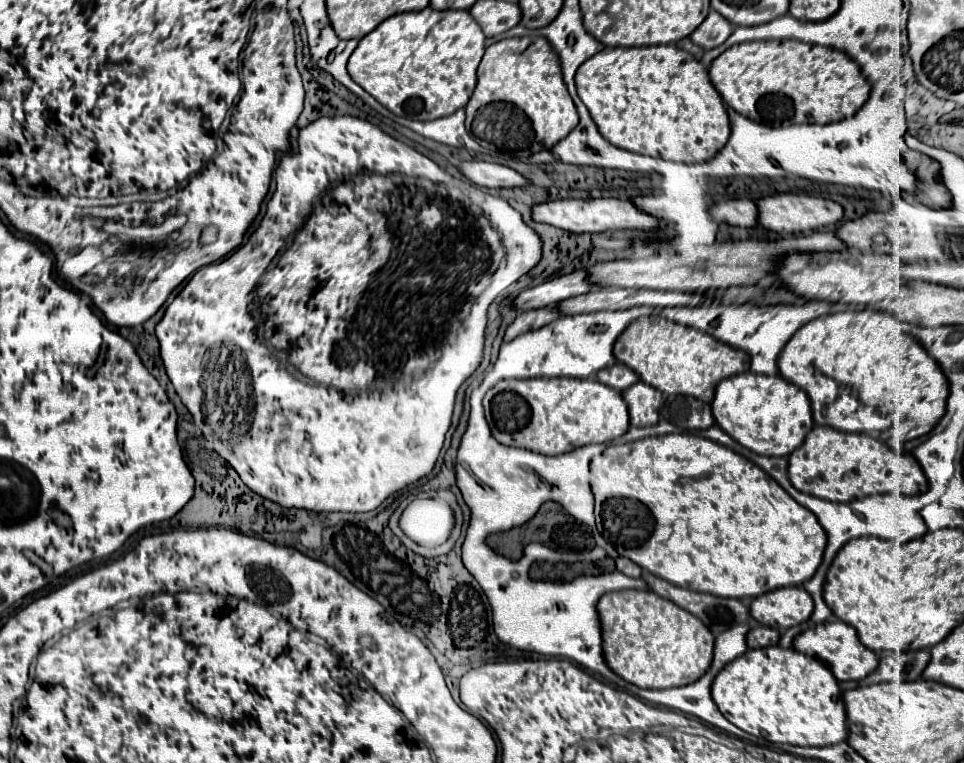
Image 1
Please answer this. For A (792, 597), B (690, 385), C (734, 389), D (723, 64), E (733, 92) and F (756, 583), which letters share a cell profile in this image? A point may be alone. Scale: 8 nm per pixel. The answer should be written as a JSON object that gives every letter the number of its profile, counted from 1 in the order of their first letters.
{"A":1,"B":2,"C":3,"D":4,"E":4,"F":5}

